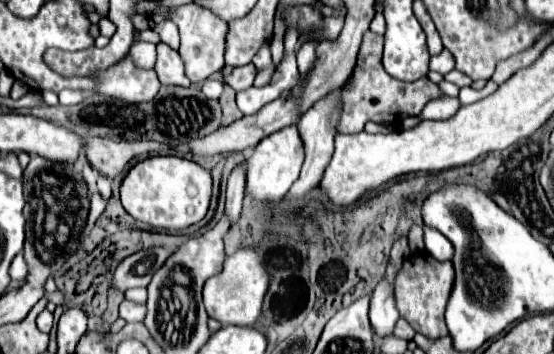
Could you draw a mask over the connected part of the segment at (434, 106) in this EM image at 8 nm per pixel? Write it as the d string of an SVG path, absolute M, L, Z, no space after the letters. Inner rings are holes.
M442 95L442 97L430 99L430 101L426 103L424 111L420 113L420 117L422 117L422 119L448 119L448 117L452 117L458 109L460 109L458 97Z

